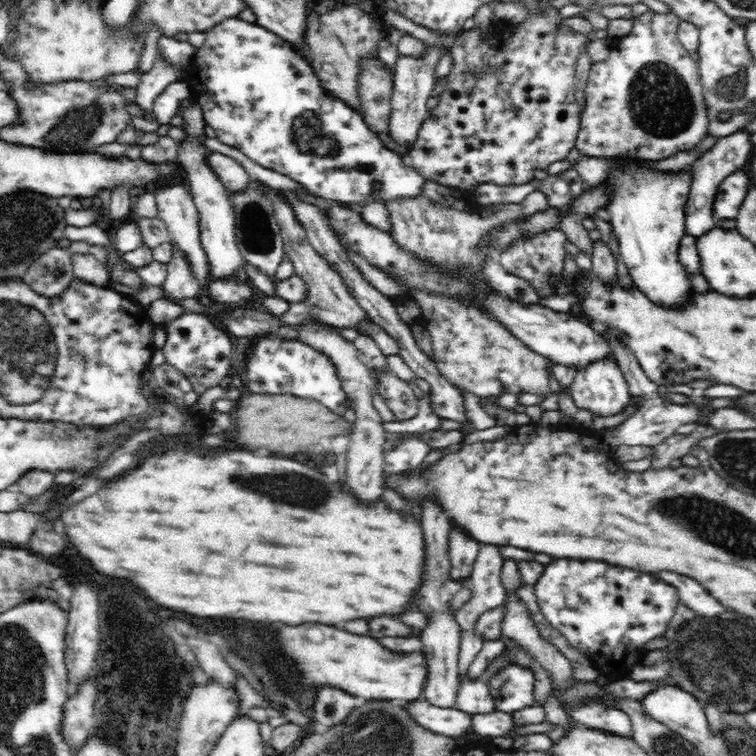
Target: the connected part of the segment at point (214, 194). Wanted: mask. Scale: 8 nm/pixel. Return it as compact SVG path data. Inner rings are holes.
M192 99L189 105L184 105L186 104L179 108L178 113L183 119L180 127L186 133L186 138L178 144L180 150L178 150L176 162L182 166L186 173L185 180L188 180L188 184L190 184L190 192L199 212L199 237L201 245L206 251L211 276L213 278L228 279L228 276L232 276L240 266L244 265L244 259L240 256L240 249L236 248L234 207L230 200L229 191L212 170L212 165L208 163L210 153L204 144L204 140L207 138L205 134L207 122L203 117L203 110L198 102Z

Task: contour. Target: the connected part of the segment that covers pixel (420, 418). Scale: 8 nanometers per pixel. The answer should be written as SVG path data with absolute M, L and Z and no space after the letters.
M425 393L418 399L418 410L416 416L410 420L382 422L382 428L388 435L398 432L414 432L420 434L428 430L437 430L441 418L432 410L429 393Z

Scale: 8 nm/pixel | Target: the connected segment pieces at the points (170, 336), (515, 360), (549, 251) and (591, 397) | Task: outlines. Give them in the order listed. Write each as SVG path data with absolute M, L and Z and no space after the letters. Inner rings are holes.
M186 312L181 317L175 318L168 326L166 344L163 346L165 354L165 362L175 366L180 372L186 375L191 382L194 392L202 394L212 388L212 386L220 385L220 381L226 378L232 368L232 340L228 338L228 332L210 320L206 314Z
M412 292L408 294L414 303L422 310L422 320L426 324L428 334L434 342L434 356L439 373L455 387L468 390L477 397L498 396L512 392L548 395L548 374L546 368L550 368L553 362L550 359L542 358L541 354L532 352L519 338L516 338L505 325L490 320L486 314L478 312L476 308L470 308L458 300L452 298L440 298L440 296L428 296L424 292Z
M561 229L543 231L541 235L526 235L522 239L517 239L499 255L499 263L508 273L528 281L540 300L554 298L558 296L555 283L559 282L564 272L565 258L568 254L564 246L568 241Z
M614 357L602 358L584 369L577 369L570 389L575 405L596 416L624 411L631 398L627 380Z

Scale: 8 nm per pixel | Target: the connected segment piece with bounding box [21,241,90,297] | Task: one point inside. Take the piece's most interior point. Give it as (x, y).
(49, 275)

